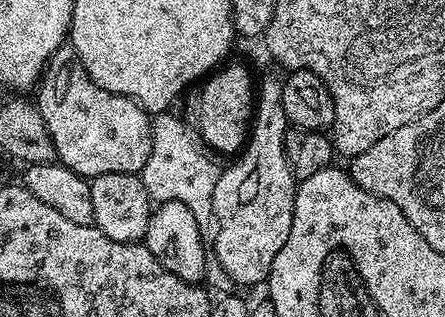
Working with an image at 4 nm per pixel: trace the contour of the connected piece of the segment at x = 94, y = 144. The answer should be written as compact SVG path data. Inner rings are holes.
M71 46L59 47L49 57L48 64L44 66L44 74L35 88L34 102L42 121L46 121L46 129L50 129L57 160L65 167L74 169L74 173L85 177L106 173L135 175L146 165L146 157L150 157L152 144L152 121L149 112L133 99L128 99L125 95L115 95L97 85L86 73L82 61L74 54Z

